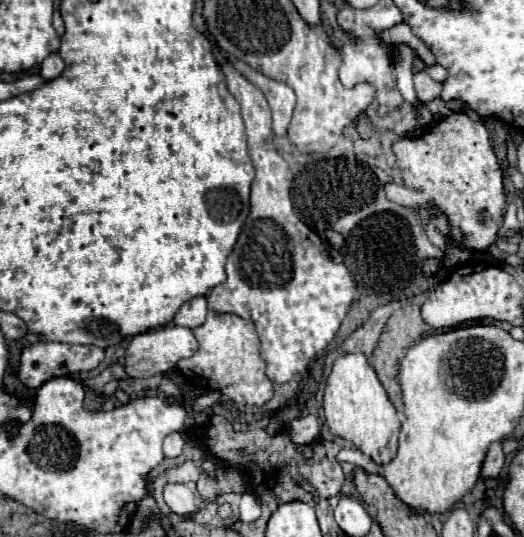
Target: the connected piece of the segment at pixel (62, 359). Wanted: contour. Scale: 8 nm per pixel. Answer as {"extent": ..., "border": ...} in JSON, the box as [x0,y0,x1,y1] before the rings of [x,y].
{"extent":[19,341,105,389],"border":[[[39,341],[35,345],[27,345],[21,353],[21,365],[19,365],[19,379],[31,387],[37,389],[45,381],[53,377],[63,377],[69,373],[79,373],[79,371],[91,371],[95,369],[105,357],[105,351],[95,345],[67,345],[67,343],[49,343],[49,341]]]}

